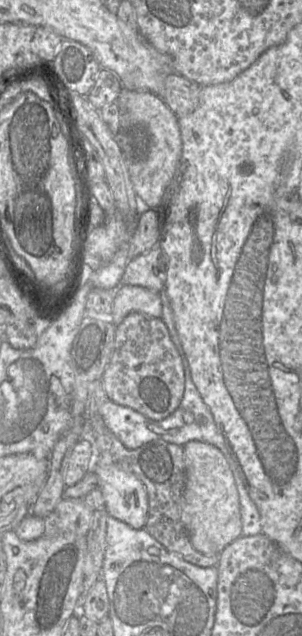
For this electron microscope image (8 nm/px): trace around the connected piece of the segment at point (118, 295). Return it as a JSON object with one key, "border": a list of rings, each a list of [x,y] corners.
{"border":[[[120,284],[115,290],[112,323],[115,326],[119,325],[131,312],[141,312],[161,318],[162,302],[159,292],[142,286]]]}

